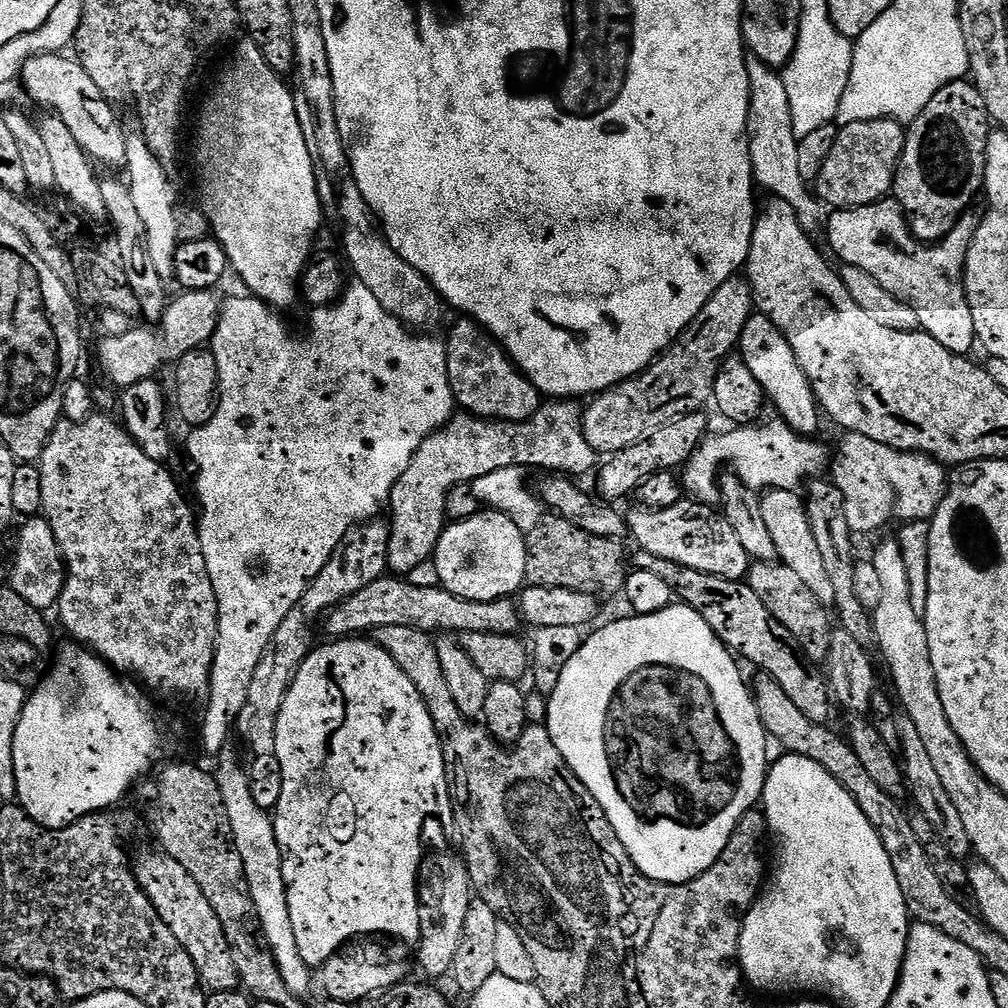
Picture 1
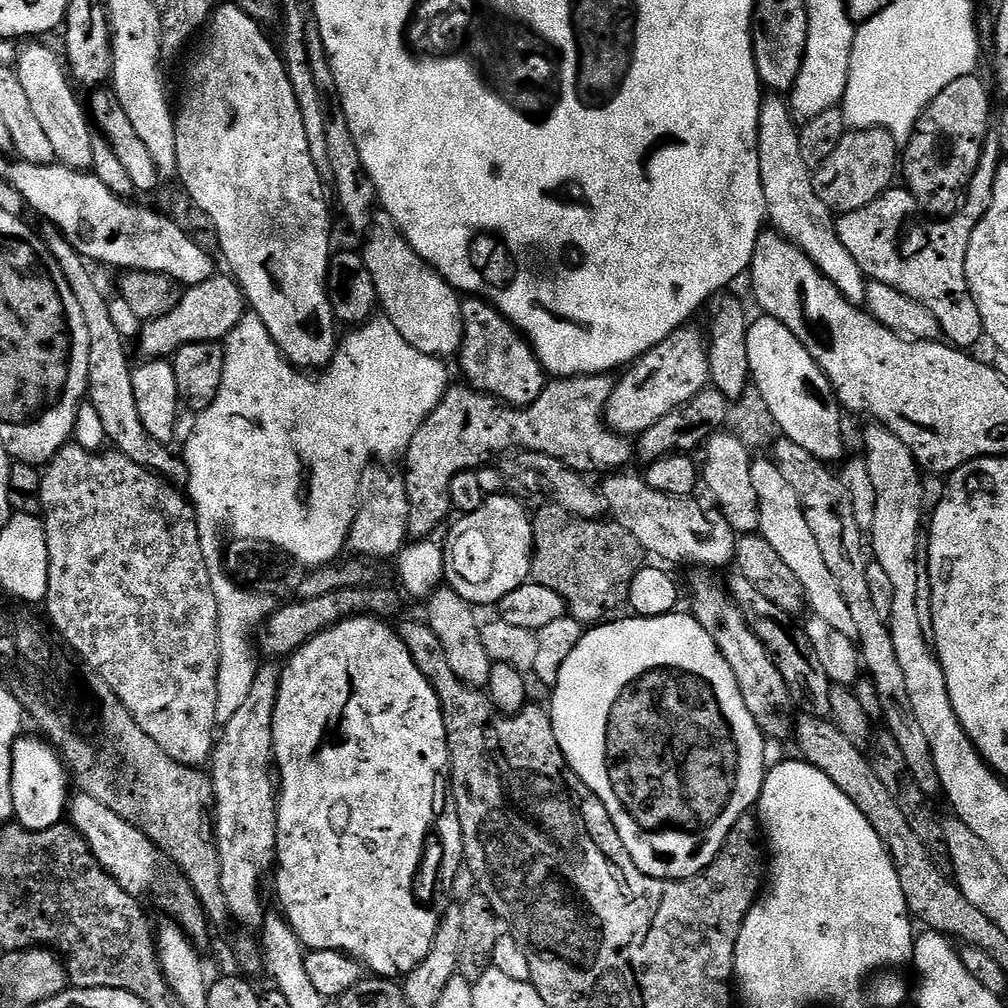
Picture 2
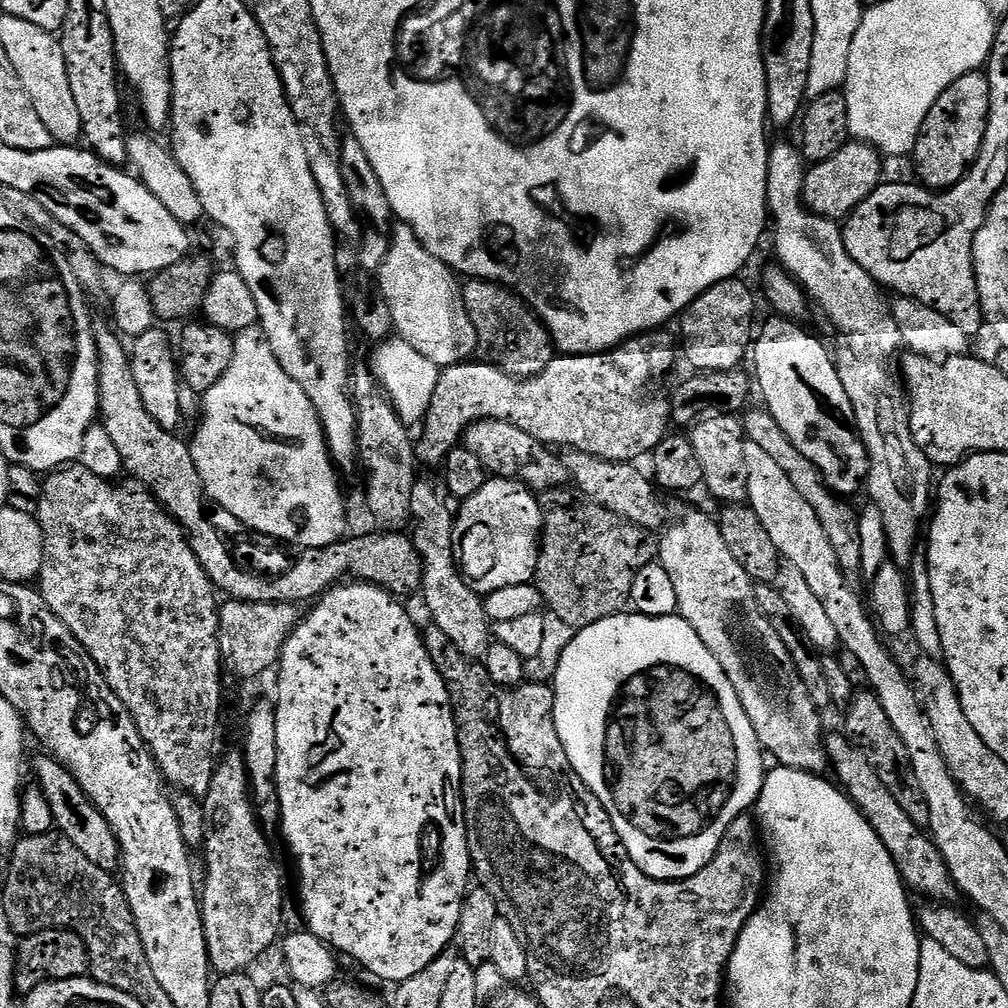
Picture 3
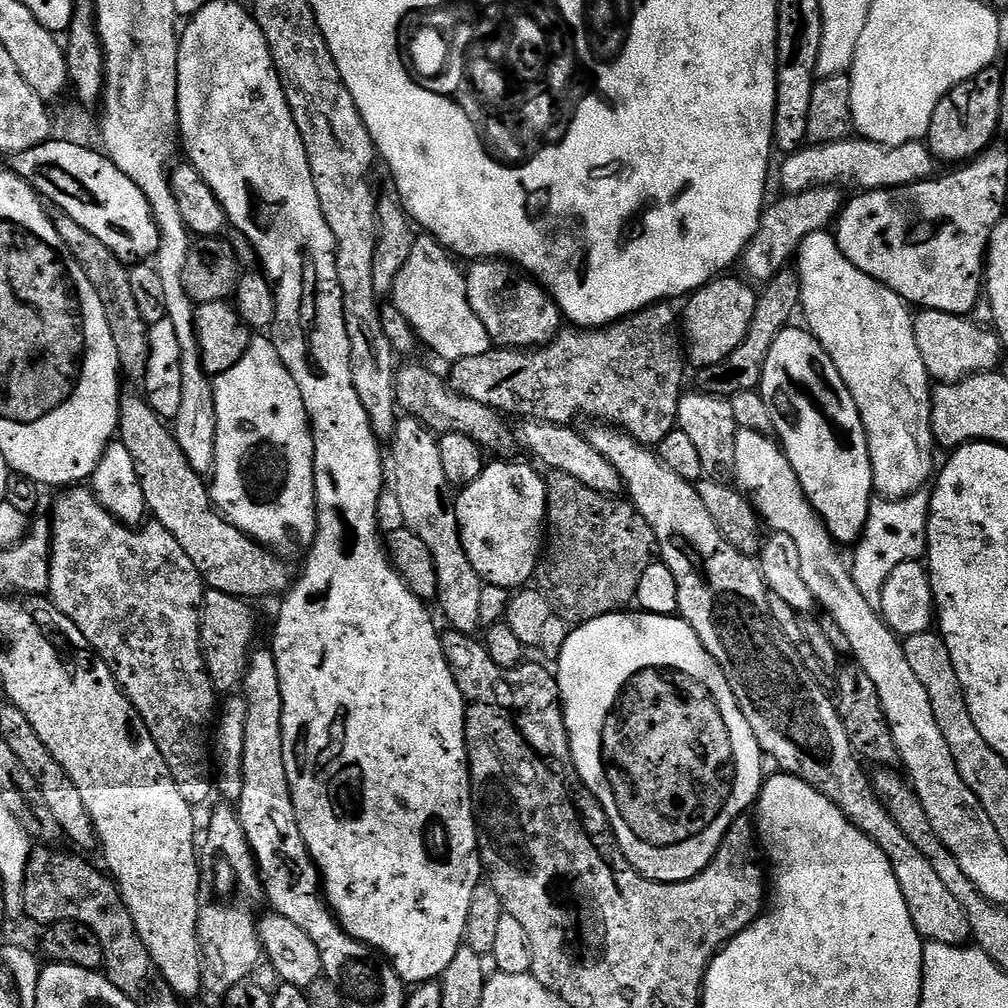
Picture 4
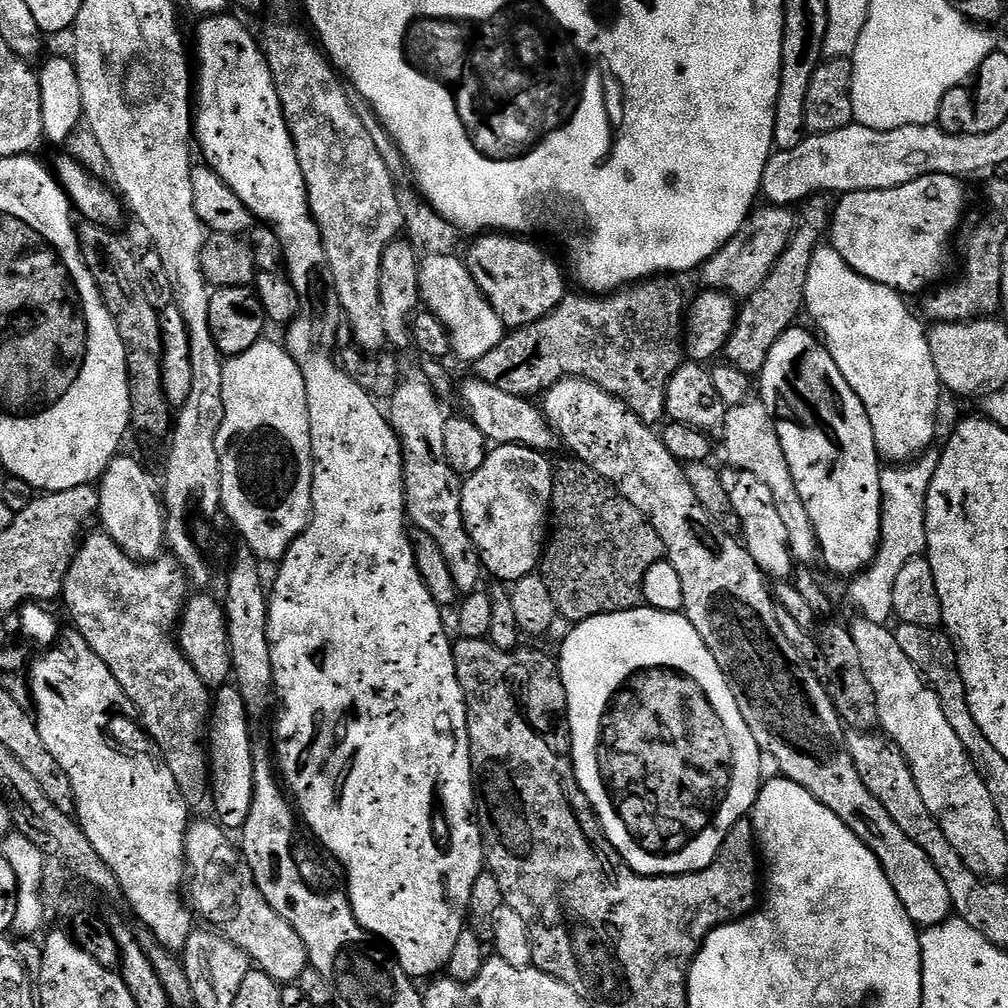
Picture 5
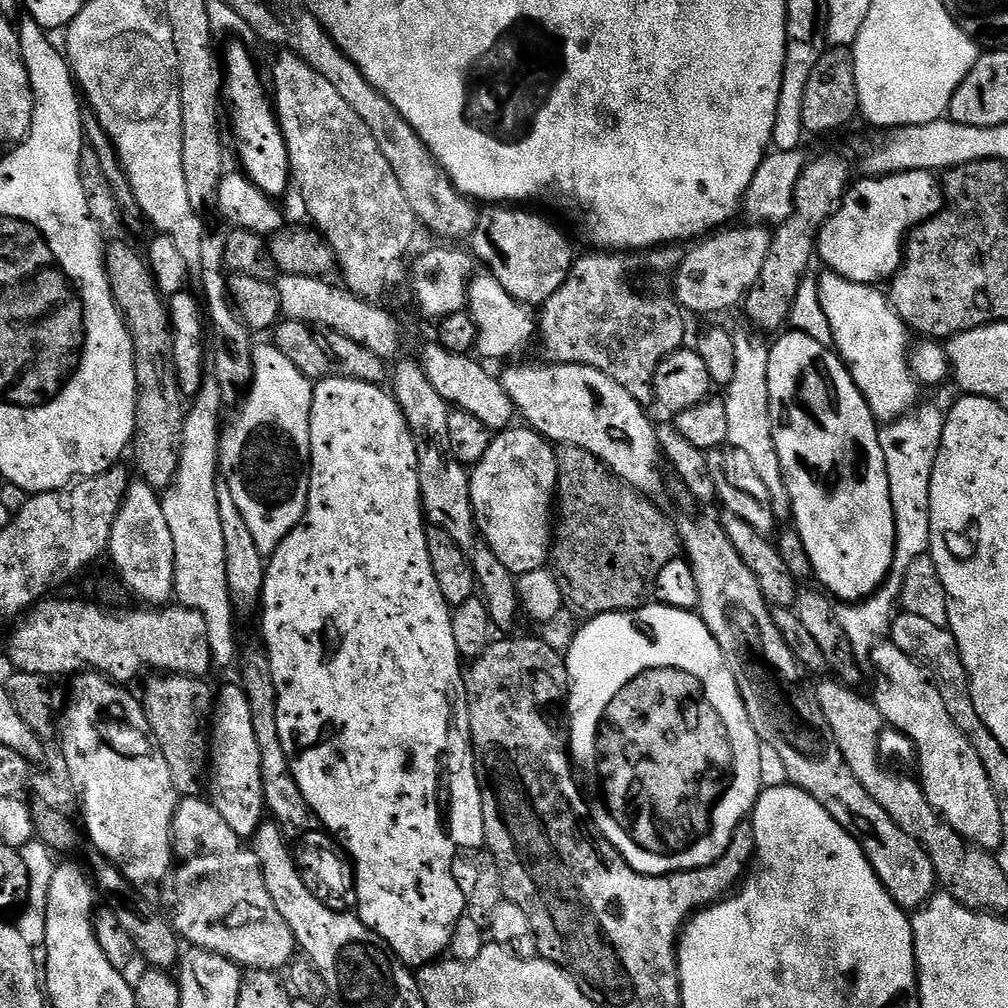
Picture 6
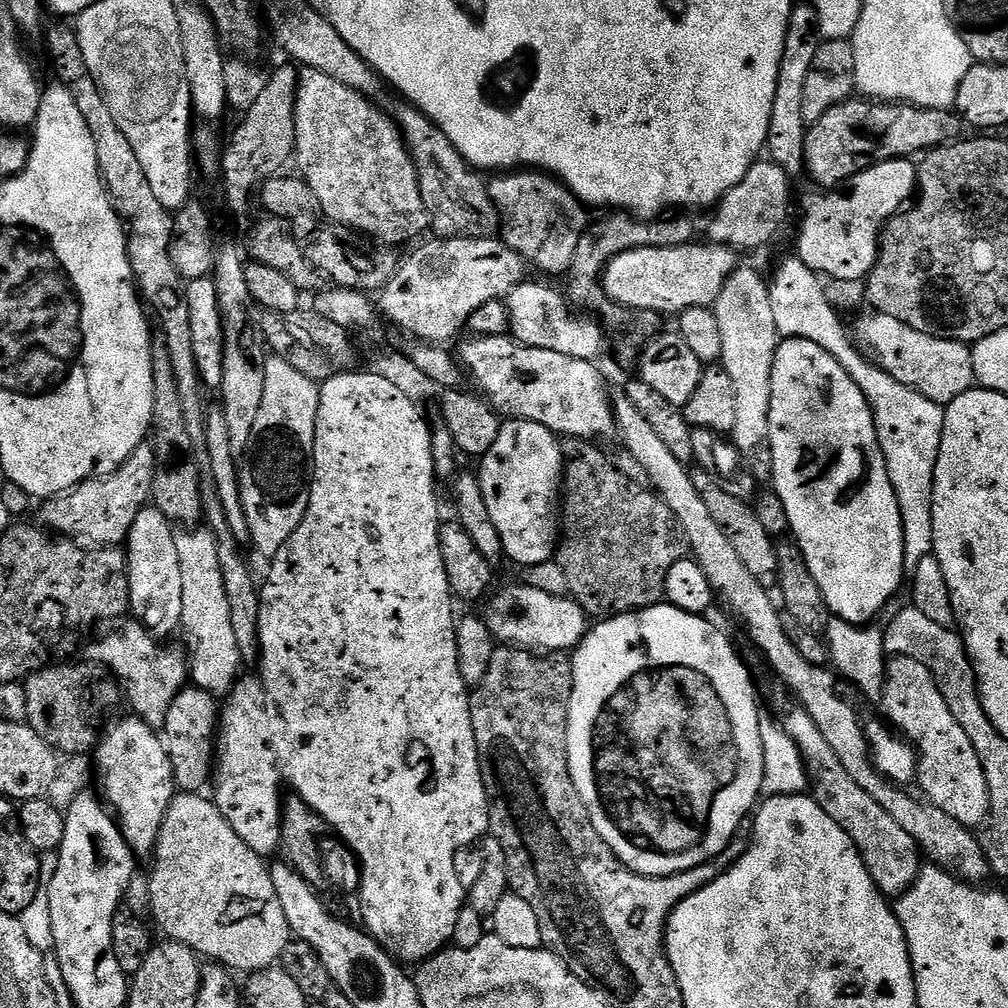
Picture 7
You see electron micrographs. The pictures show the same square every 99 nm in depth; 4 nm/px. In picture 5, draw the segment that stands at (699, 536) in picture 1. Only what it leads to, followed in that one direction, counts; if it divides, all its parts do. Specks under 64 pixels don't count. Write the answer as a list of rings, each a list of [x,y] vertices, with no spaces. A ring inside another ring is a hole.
[[[479,378],[471,379],[466,381],[461,388],[459,385],[458,396],[460,392],[465,406],[468,407],[467,415],[474,422],[474,426],[478,426],[482,434],[486,434],[489,442],[496,446],[517,444],[532,448],[535,452],[551,453],[551,448],[558,444],[556,431],[548,425],[548,419],[544,417],[543,411],[537,405],[536,408],[532,405],[535,403],[531,399],[506,394],[506,390]]]

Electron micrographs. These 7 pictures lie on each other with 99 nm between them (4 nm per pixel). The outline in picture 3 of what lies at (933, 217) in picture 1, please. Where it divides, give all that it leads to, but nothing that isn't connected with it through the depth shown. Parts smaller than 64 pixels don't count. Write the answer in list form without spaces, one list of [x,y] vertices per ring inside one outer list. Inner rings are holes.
[[[977,70],[958,78],[930,106],[930,114],[926,114],[926,122],[922,122],[922,130],[916,139],[916,151],[914,161],[916,160],[916,172],[919,183],[928,190],[947,190],[953,188],[958,181],[972,167],[974,161],[980,159],[980,147],[982,138],[988,135],[988,115],[990,114],[990,82],[983,71]]]

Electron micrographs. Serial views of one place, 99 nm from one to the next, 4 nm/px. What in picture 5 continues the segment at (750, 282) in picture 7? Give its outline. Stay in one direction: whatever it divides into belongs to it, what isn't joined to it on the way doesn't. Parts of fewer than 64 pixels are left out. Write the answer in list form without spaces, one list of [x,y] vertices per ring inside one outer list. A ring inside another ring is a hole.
[[[749,398],[745,404],[731,405],[724,419],[723,436],[724,452],[736,470],[756,474],[770,486],[779,517],[782,518],[789,535],[789,549],[793,559],[804,566],[815,565],[815,560],[817,563],[820,556],[820,543],[816,541],[816,531],[810,522],[810,514],[806,514],[806,506],[802,498],[798,498],[798,490],[794,486],[794,478],[786,462],[786,454],[782,454],[782,442],[778,438],[776,421],[768,413],[764,401]]]

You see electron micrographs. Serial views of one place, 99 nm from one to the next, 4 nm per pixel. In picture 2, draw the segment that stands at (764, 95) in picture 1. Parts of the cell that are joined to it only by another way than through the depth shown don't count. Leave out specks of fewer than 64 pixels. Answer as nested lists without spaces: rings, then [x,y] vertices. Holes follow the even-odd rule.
[[[776,94],[765,95],[760,101],[758,162],[764,207],[771,227],[796,244],[820,273],[838,286],[840,293],[850,303],[863,305],[866,274],[858,262],[854,262],[850,250],[842,246],[836,233],[833,213],[815,196],[812,172],[806,162],[802,162],[797,121],[792,115],[789,101]]]

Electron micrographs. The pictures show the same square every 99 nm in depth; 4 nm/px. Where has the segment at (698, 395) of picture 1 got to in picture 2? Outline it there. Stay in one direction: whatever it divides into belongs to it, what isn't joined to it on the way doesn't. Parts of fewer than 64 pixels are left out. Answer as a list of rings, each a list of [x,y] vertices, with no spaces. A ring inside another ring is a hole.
[[[682,327],[667,336],[662,343],[635,361],[623,373],[625,376],[621,380],[613,383],[604,411],[604,423],[613,432],[629,438],[639,437],[641,432],[650,430],[654,422],[690,403],[703,388],[709,387],[706,336],[703,331],[692,327]]]

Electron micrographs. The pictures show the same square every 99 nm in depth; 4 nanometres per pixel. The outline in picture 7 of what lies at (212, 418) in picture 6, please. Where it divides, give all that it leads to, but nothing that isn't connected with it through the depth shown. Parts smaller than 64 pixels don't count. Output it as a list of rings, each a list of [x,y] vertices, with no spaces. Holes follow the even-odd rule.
[[[207,527],[176,532],[178,563],[182,568],[182,618],[180,628],[184,632],[188,670],[193,685],[206,690],[211,696],[223,698],[241,675],[237,639],[230,626],[229,603],[218,564],[218,546]]]

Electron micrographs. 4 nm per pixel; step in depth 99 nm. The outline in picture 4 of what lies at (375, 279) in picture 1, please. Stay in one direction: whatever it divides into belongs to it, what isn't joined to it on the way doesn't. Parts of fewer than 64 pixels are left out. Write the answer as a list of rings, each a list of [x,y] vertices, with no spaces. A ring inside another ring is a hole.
[[[417,235],[406,264],[398,270],[398,278],[394,278],[390,293],[391,304],[399,310],[402,318],[406,318],[406,322],[410,322],[417,341],[447,362],[474,358],[494,347],[486,326],[482,326],[481,319],[474,314],[466,298],[465,273],[459,266],[448,249],[433,236]]]

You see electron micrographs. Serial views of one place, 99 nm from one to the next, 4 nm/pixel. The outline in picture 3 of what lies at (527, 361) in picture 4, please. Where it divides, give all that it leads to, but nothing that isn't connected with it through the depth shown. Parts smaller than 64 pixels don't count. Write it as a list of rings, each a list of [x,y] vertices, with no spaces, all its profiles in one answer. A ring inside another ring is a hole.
[[[653,330],[651,332],[642,332],[638,336],[632,336],[623,344],[618,344],[614,348],[609,348],[606,352],[595,352],[594,354],[586,354],[585,356],[570,356],[567,354],[557,354],[552,357],[550,366],[546,366],[546,370],[542,370],[542,374],[531,376],[529,380],[519,380],[517,376],[506,374],[500,368],[495,368],[493,364],[483,362],[465,362],[455,364],[449,368],[443,369],[438,378],[438,386],[434,386],[434,394],[430,398],[430,406],[428,413],[425,414],[420,432],[420,440],[415,441],[417,461],[421,465],[436,464],[443,465],[448,458],[448,452],[454,450],[464,439],[464,433],[480,420],[510,420],[514,426],[518,426],[518,430],[526,430],[526,434],[530,434],[530,438],[538,438],[538,442],[547,444],[556,450],[571,450],[573,452],[581,452],[582,454],[590,454],[597,456],[599,460],[609,460],[610,462],[622,462],[623,464],[631,464],[639,461],[639,456],[647,457],[656,449],[658,442],[662,442],[665,436],[669,435],[670,417],[672,414],[672,406],[667,395],[655,396],[654,393],[648,392],[648,387],[655,380],[660,380],[668,371],[676,364],[676,352],[672,349],[672,336],[668,330]]]

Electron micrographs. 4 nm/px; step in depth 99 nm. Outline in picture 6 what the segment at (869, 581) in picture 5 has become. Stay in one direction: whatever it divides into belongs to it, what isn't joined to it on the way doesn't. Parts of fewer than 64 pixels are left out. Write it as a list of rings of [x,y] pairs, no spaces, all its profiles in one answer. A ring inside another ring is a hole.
[[[923,404],[901,420],[885,423],[880,428],[896,531],[894,562],[888,576],[867,600],[836,604],[838,622],[842,622],[842,630],[846,630],[846,638],[850,638],[850,646],[854,646],[854,655],[860,662],[867,661],[876,645],[889,639],[892,622],[898,612],[900,587],[902,582],[906,582],[906,570],[910,570],[914,558],[925,555],[930,549],[930,474],[934,474],[934,462],[942,442],[945,413],[939,412],[932,404]]]

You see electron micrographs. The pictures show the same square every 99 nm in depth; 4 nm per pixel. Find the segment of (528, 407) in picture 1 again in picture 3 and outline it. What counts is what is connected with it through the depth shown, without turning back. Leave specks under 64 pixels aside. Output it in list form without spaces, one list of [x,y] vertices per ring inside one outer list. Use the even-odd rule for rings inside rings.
[[[469,279],[463,285],[466,314],[470,314],[470,322],[474,322],[476,331],[476,351],[479,359],[486,364],[493,364],[506,374],[517,376],[519,380],[529,380],[531,376],[542,374],[546,366],[550,366],[552,357],[558,349],[552,343],[552,335],[548,327],[540,321],[540,317],[524,303],[510,288],[503,284],[495,284],[489,280]]]

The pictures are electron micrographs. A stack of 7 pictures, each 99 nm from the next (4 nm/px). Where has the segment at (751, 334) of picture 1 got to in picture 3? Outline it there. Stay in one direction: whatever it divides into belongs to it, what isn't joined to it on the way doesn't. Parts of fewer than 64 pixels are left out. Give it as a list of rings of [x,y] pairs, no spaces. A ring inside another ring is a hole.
[[[771,318],[764,324],[764,329],[759,329],[758,335],[754,340],[754,347],[750,352],[750,360],[756,363],[756,374],[754,372],[754,380],[761,384],[763,403],[768,409],[768,413],[772,415],[778,422],[778,426],[782,426],[782,430],[786,434],[786,438],[790,438],[790,442],[794,442],[794,446],[798,446],[798,450],[802,450],[802,454],[806,454],[806,458],[810,458],[810,462],[814,462],[814,466],[822,474],[824,483],[841,498],[852,498],[856,491],[861,491],[862,485],[868,479],[868,451],[860,436],[856,433],[856,419],[854,418],[854,406],[850,406],[850,397],[846,394],[846,386],[842,386],[842,378],[838,378],[838,370],[836,362],[831,351],[824,349],[824,344],[816,336],[811,336],[804,328],[799,328],[799,323],[793,322],[788,318]]]

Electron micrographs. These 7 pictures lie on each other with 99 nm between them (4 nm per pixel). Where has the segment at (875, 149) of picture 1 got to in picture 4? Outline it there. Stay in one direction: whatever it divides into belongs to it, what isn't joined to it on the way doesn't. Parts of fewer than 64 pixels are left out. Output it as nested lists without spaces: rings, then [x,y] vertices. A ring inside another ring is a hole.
[[[821,184],[819,188],[810,188],[805,192],[797,192],[795,194],[781,195],[781,200],[776,200],[767,205],[764,213],[760,216],[760,225],[754,234],[754,238],[744,248],[742,257],[742,265],[759,282],[767,282],[773,280],[776,273],[785,267],[784,264],[793,259],[796,253],[800,251],[800,242],[810,234],[825,231],[841,215],[842,209],[846,203],[846,196],[840,193],[839,187],[830,184]]]

